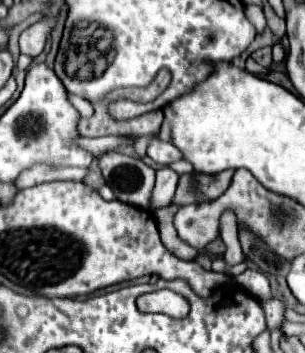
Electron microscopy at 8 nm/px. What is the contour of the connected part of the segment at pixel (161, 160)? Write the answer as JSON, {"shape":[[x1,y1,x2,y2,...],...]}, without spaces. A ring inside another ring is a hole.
{"shape":[[154,135,148,143,148,157,164,167,168,163,182,159,182,153,170,141,162,141,158,135]]}

